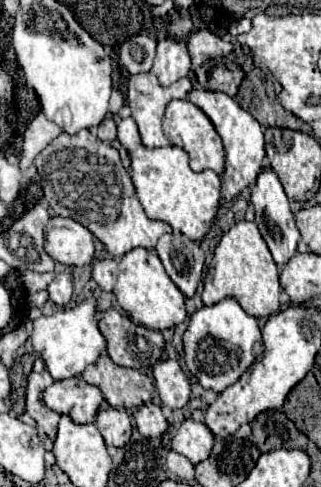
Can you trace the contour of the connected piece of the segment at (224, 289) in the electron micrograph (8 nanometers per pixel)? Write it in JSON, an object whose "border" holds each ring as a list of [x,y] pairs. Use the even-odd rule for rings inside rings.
{"border":[[[240,221],[234,227],[230,227],[228,233],[222,235],[220,243],[216,245],[212,265],[204,279],[204,291],[202,301],[204,305],[214,305],[226,297],[238,299],[242,309],[252,317],[270,317],[278,313],[280,301],[280,283],[278,283],[278,267],[274,263],[274,257],[270,255],[256,223]]]}

